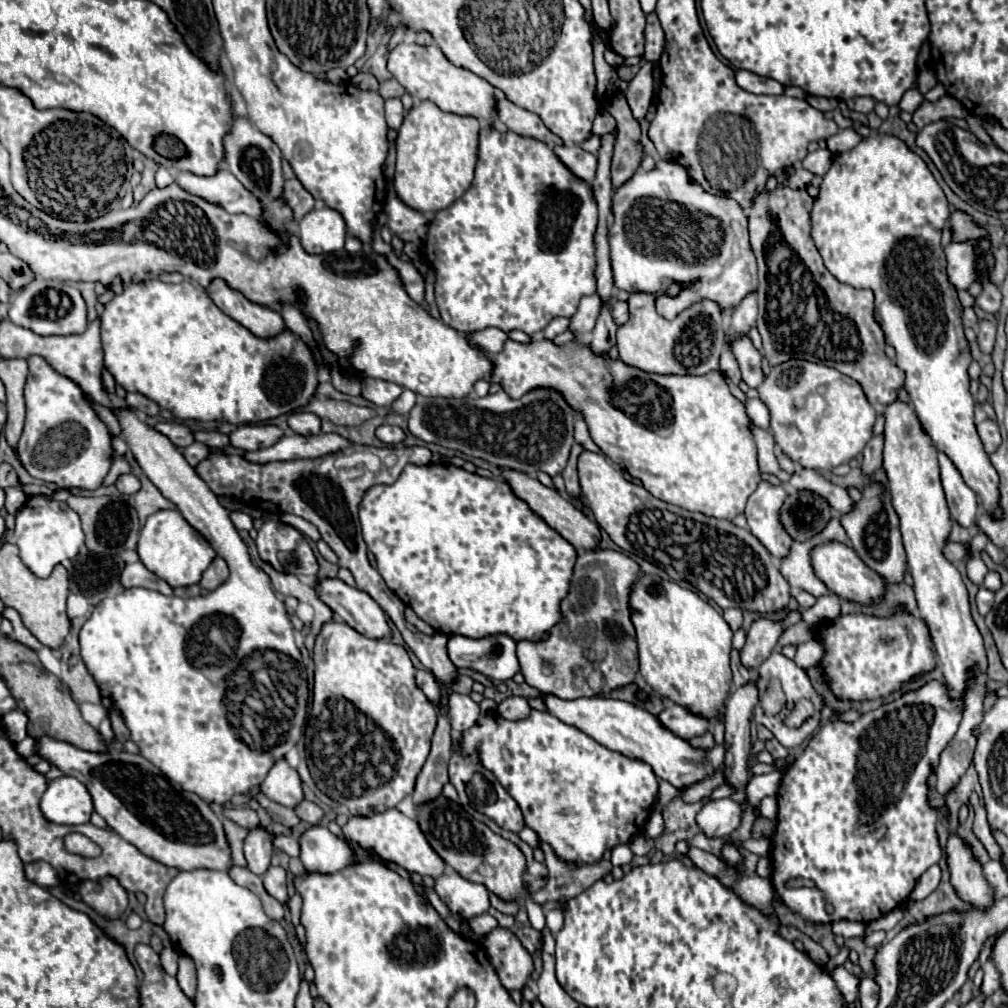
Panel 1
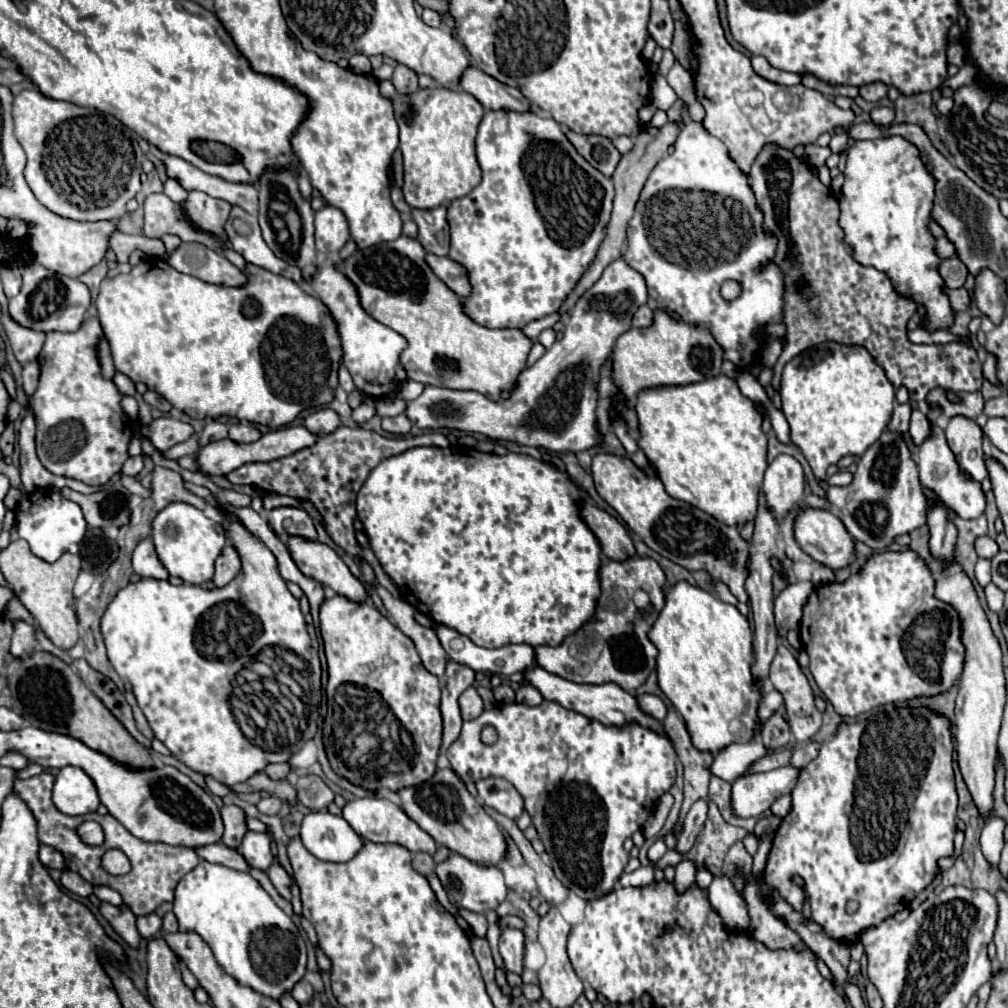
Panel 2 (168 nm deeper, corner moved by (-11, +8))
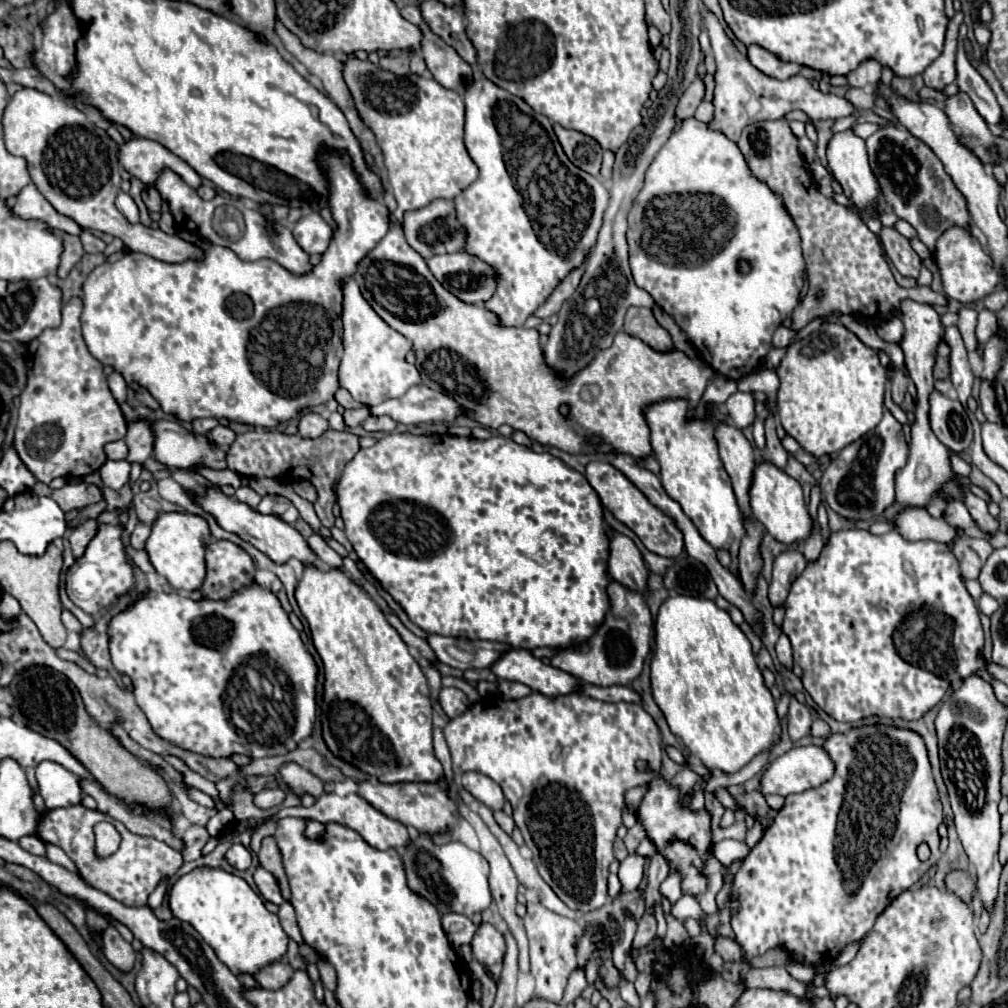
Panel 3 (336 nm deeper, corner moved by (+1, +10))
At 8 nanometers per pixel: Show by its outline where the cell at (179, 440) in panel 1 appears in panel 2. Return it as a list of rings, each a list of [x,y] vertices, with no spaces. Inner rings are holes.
[[[163,416],[163,418],[153,420],[153,424],[149,424],[149,428],[143,426],[141,432],[143,432],[143,436],[147,436],[151,440],[151,444],[155,448],[169,450],[171,446],[185,442],[193,434],[193,426]]]

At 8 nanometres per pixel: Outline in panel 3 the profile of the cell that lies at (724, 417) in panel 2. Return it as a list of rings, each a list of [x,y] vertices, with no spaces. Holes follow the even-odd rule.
[[[663,400],[645,410],[647,424],[651,428],[651,444],[655,458],[661,464],[661,482],[673,500],[677,500],[683,512],[695,522],[699,534],[715,548],[731,554],[729,570],[739,578],[737,554],[741,538],[745,536],[745,516],[741,516],[729,474],[723,470],[719,450],[713,438],[713,420],[695,418],[687,422],[687,400]]]

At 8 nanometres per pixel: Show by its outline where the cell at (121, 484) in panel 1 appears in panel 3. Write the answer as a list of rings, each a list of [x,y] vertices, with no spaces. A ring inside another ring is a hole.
[[[123,440],[109,442],[105,446],[105,454],[107,454],[109,460],[125,460],[127,458],[127,444]]]

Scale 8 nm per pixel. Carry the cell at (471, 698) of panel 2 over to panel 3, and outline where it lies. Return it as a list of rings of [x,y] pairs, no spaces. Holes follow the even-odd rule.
[[[441,688],[439,692],[439,702],[441,702],[441,708],[443,712],[449,716],[449,718],[457,718],[459,714],[463,714],[469,706],[469,700],[467,700],[467,694],[459,688]]]

